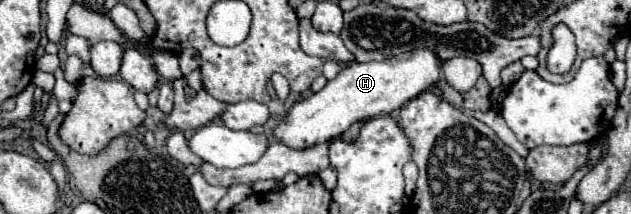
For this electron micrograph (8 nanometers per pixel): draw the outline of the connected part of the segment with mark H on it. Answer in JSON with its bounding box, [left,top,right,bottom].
[272,49,442,149]

